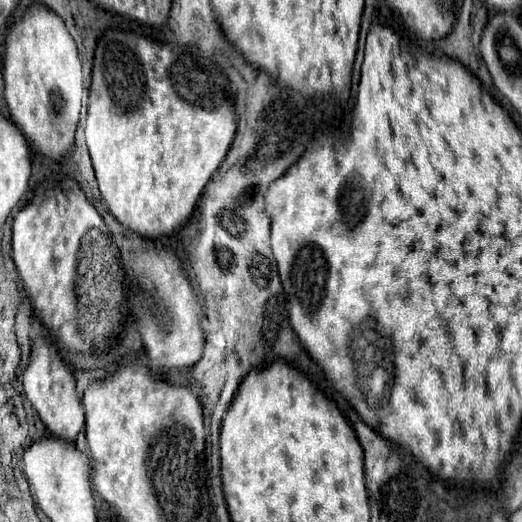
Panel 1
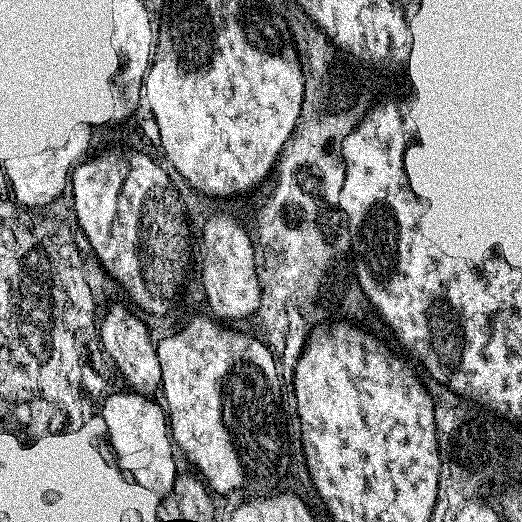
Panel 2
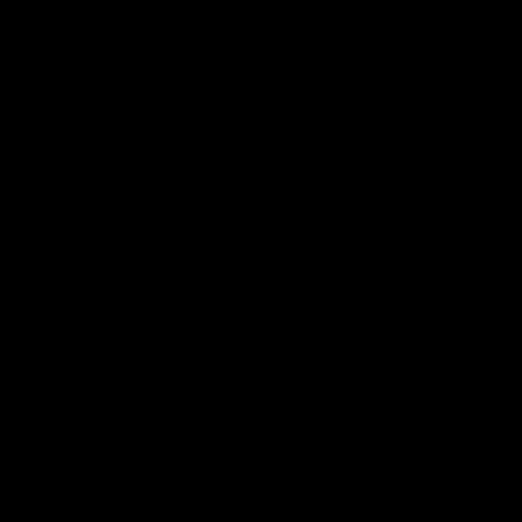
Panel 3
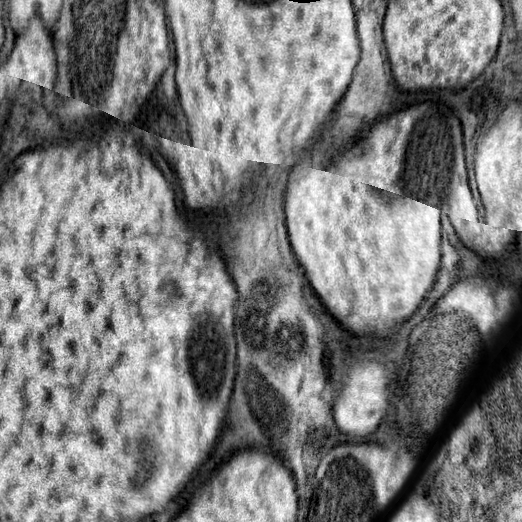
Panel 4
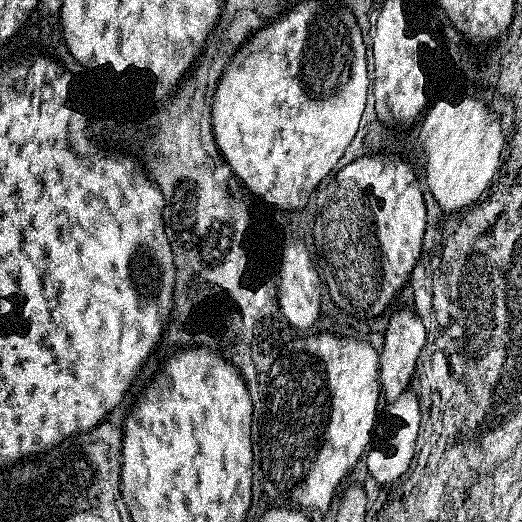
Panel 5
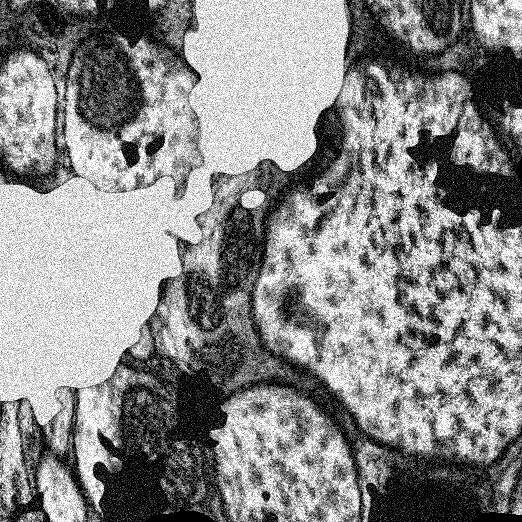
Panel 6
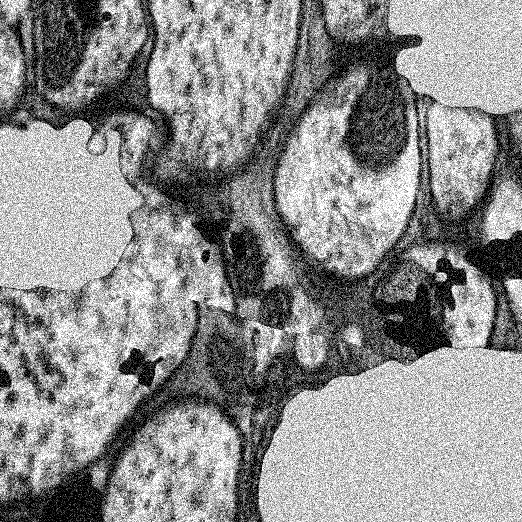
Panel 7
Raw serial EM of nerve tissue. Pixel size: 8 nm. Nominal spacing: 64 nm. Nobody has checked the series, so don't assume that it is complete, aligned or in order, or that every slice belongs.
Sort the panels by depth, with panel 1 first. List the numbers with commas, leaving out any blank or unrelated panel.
1, 2, 4, 5, 6, 7

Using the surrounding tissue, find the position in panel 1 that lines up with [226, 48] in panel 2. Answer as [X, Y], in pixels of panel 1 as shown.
[157, 99]

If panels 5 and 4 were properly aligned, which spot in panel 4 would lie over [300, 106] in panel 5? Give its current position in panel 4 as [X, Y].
[368, 210]

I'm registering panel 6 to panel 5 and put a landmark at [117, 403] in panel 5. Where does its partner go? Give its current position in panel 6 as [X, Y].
[356, 413]

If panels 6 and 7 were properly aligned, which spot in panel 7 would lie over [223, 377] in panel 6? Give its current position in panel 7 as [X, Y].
[224, 379]

